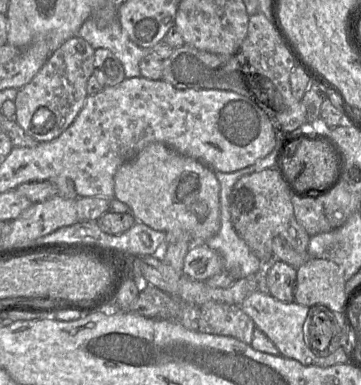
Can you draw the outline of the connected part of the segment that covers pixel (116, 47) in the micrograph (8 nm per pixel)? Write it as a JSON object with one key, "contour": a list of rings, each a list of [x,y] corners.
{"contour":[[[90,17],[83,22],[77,36],[86,40],[95,49],[110,50],[123,65],[125,78],[140,77],[139,63],[150,51],[131,41],[117,21],[99,27]]]}

